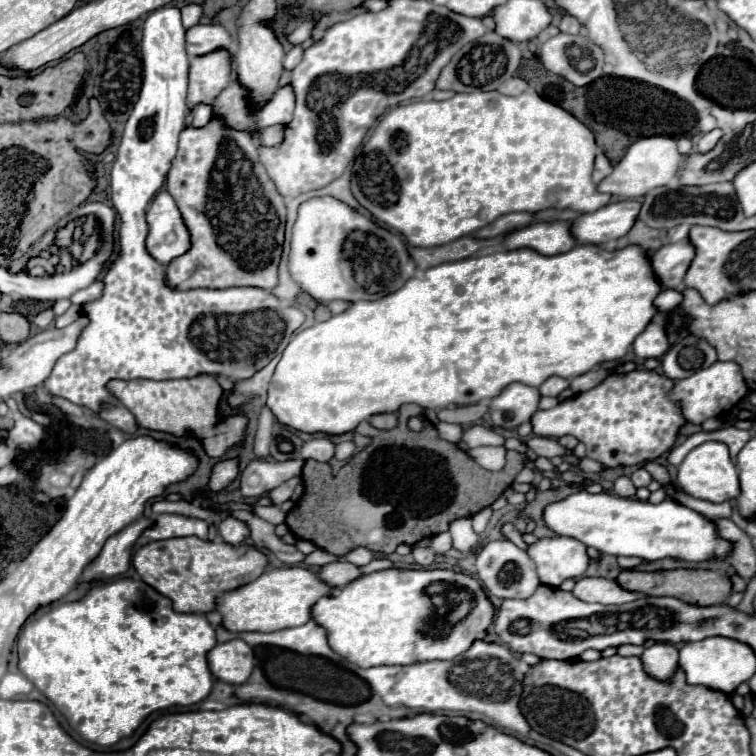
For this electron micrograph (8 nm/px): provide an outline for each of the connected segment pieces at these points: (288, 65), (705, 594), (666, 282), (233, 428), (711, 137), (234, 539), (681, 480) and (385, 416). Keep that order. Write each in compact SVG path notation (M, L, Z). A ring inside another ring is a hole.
M294 45L288 53L286 53L286 59L284 59L284 69L294 69L304 57L304 49L302 45Z
M674 569L674 571L656 571L656 573L622 571L616 583L626 591L642 593L648 597L660 597L660 595L678 597L680 601L686 601L690 605L700 605L700 607L722 605L732 591L732 583L726 575L716 573L716 571L704 571L704 569Z
M682 239L660 247L652 257L652 267L664 289L682 287L682 279L696 255L690 239Z
M192 377L192 379L174 379L174 381L110 381L110 393L128 407L136 421L150 431L162 431L174 437L192 435L198 439L208 457L222 459L226 451L234 445L242 445L246 437L248 417L242 413L226 415L226 421L220 417L220 399L222 387L214 377Z
M714 129L714 131L710 131L710 133L706 133L700 141L698 141L698 151L700 153L708 153L708 151L712 151L714 147L716 147L716 143L720 141L720 137L722 137L724 133L722 133L722 129Z
M228 515L228 519L218 523L218 533L220 537L230 543L230 545L242 545L246 541L246 537L250 535L250 531L246 529L246 525L234 517Z
M706 441L702 445L698 445L696 449L692 449L678 467L676 485L688 495L698 497L698 499L706 499L706 501L712 501L712 503L736 499L738 493L740 493L738 471L734 467L734 463L730 461L728 447L720 441Z
M376 413L368 417L368 423L376 429L392 429L396 427L396 415L394 413Z

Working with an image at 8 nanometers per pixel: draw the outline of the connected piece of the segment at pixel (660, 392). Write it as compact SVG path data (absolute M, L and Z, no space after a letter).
M646 369L606 377L586 393L578 393L548 411L536 411L530 419L534 435L552 439L572 435L586 445L586 455L606 469L644 465L670 451L678 431L686 425L680 403L670 397L674 383L674 379Z

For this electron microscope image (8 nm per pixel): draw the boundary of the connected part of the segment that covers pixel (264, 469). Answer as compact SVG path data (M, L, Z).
M304 459L290 461L252 461L240 475L240 491L244 497L262 497L270 493L274 487L282 485L292 477L300 477L304 467Z

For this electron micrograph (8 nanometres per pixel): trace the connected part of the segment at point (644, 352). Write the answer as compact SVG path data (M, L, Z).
M652 321L652 323L636 337L632 349L634 349L636 357L640 357L640 359L658 359L658 357L662 357L662 355L670 349L670 343L668 343L668 339L666 339L664 329Z

